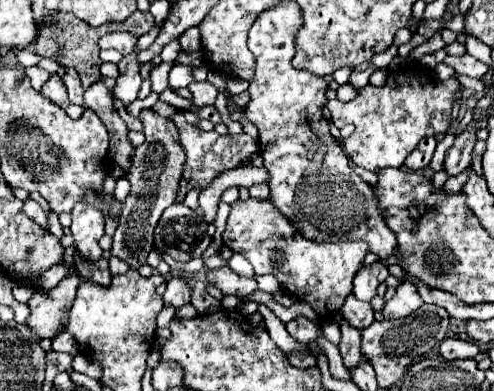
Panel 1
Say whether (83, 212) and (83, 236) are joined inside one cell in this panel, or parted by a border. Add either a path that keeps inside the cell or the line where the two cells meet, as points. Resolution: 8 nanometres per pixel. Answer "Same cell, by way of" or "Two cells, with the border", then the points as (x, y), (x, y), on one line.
Same cell, by way of (85, 224)

